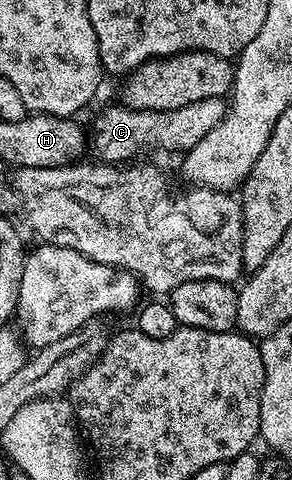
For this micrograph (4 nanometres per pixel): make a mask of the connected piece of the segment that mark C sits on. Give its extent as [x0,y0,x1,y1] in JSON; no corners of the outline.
[90,96,230,165]

